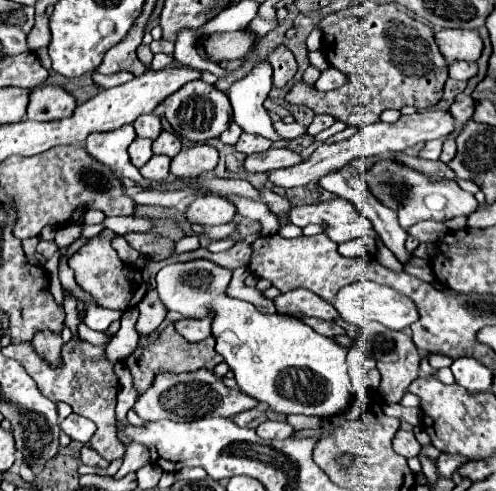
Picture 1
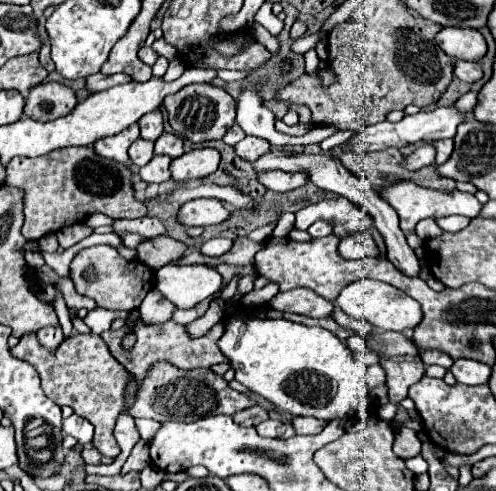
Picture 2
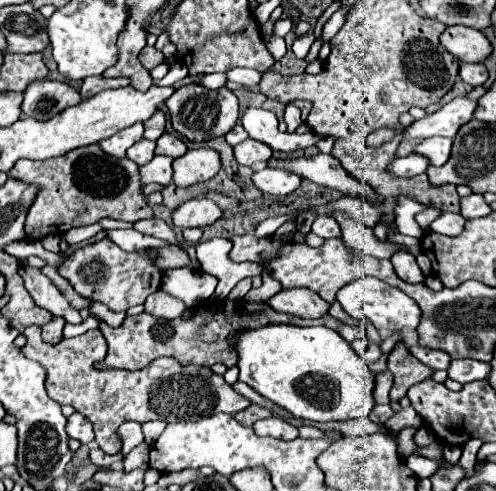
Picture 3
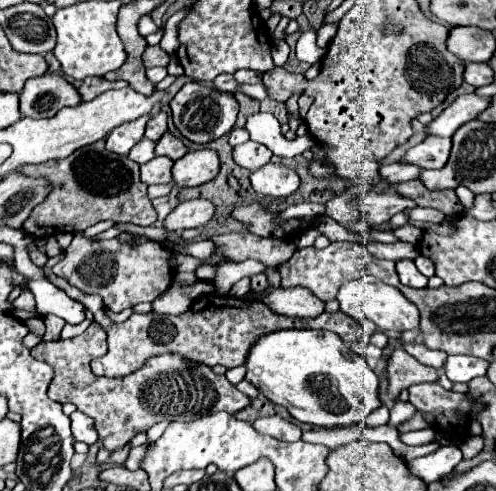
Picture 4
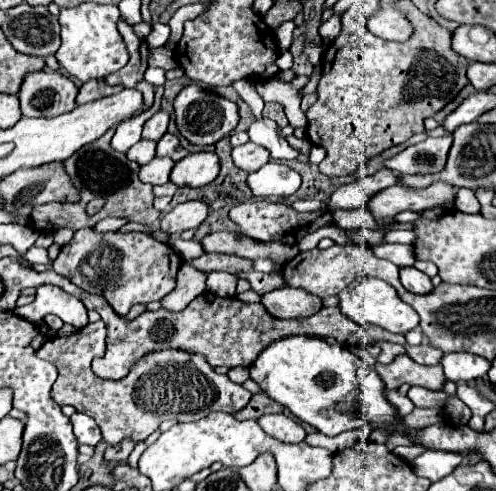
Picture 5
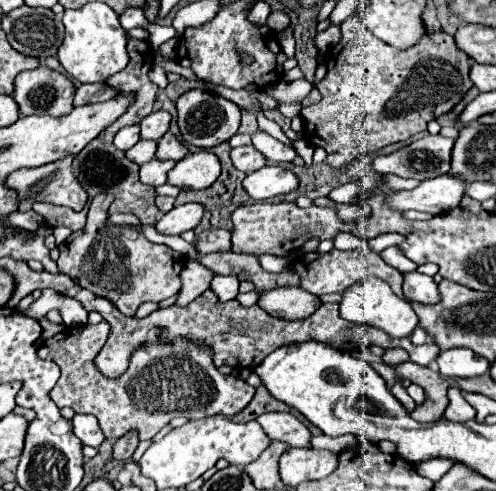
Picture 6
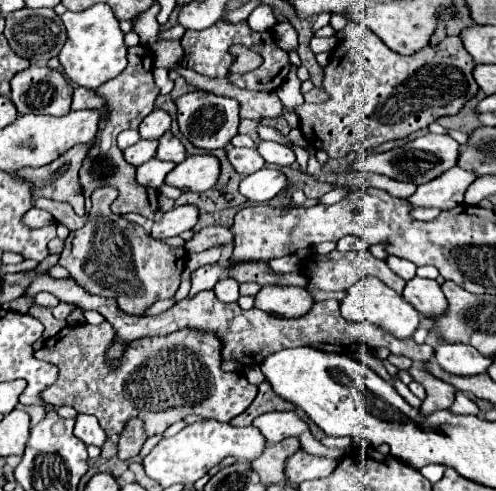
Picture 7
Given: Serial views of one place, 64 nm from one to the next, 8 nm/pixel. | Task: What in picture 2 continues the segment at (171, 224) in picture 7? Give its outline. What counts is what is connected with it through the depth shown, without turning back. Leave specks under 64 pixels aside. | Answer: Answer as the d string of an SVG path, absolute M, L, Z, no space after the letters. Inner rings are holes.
M198 198L182 204L176 220L184 226L212 226L224 222L228 216L230 210L226 210L220 200Z

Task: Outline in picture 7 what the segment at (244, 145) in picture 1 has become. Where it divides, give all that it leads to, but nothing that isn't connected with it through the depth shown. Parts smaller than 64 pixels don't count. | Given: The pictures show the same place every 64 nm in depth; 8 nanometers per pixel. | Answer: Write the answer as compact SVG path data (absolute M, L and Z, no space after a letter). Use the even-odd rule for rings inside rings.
M230 148L228 160L234 166L234 170L242 176L254 174L256 170L260 170L266 164L256 148Z

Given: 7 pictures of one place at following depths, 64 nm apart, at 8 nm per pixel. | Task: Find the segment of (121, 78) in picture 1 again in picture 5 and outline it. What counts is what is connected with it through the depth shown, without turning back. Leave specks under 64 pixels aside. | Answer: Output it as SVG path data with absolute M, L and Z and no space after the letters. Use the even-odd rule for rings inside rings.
M90 80L80 86L80 92L76 96L76 104L86 104L92 100L100 100L112 94L118 94L124 86L108 86L104 80Z

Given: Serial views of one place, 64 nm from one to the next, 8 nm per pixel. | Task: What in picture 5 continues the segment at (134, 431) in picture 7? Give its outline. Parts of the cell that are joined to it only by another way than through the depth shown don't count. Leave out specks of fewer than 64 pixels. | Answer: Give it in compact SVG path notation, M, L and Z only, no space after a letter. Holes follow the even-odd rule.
M122 440L118 446L108 446L108 450L106 450L106 460L126 462L134 446L136 446L134 440Z

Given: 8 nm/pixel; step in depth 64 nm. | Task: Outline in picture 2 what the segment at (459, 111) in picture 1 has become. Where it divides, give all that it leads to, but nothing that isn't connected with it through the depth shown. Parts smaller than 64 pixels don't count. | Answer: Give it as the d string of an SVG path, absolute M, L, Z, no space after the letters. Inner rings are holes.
M468 92L468 94L464 94L464 96L456 102L456 106L458 106L462 112L472 112L472 108L476 106L476 96L478 96L478 92Z

